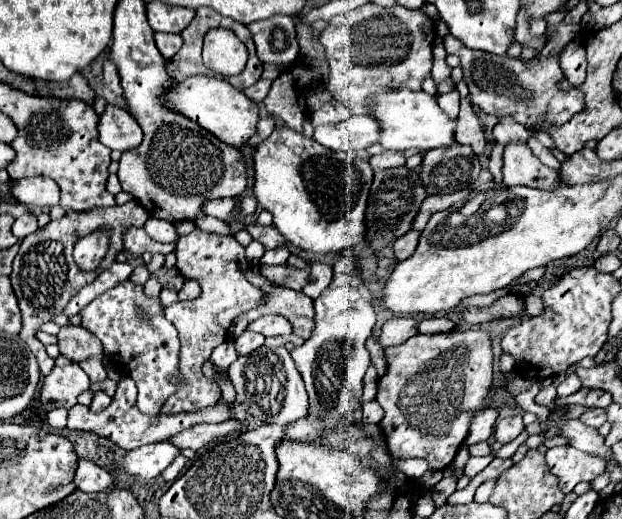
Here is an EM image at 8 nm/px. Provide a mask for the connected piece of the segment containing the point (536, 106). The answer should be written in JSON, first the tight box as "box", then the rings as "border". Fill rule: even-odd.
{"box":[444,21,584,131],"border":[[[562,21],[554,29],[554,35],[546,41],[544,49],[540,51],[540,61],[534,67],[526,67],[520,59],[508,55],[490,55],[486,51],[468,49],[460,39],[454,39],[454,35],[446,35],[444,45],[448,53],[460,57],[460,65],[464,69],[464,79],[468,83],[474,107],[498,119],[512,117],[520,125],[540,131],[542,125],[568,123],[572,115],[576,115],[584,107],[584,95],[578,89],[562,91],[558,87],[558,83],[564,79],[564,73],[558,63],[558,51],[562,51],[562,47],[566,47],[566,43],[574,39],[578,29],[580,25],[568,25]]]}

